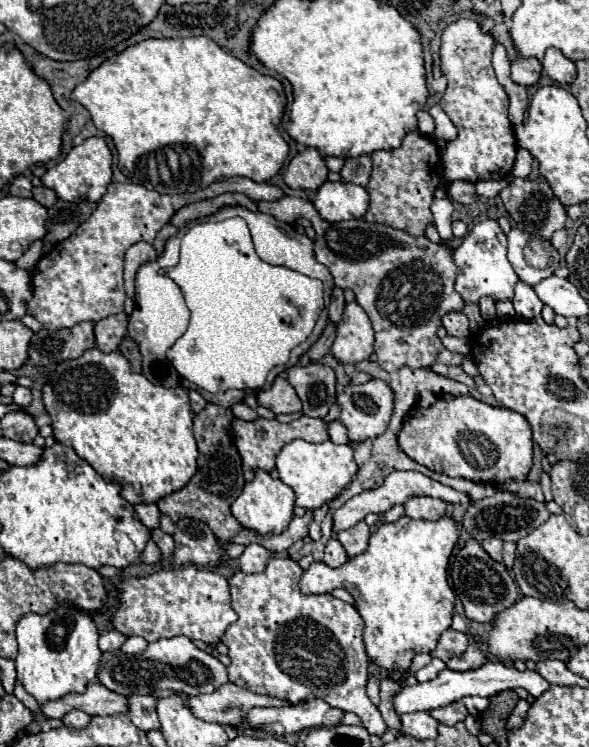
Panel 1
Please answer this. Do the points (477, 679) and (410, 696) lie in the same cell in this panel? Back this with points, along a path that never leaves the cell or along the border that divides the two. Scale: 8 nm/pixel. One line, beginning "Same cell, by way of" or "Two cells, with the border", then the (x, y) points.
Same cell, by way of (419, 692)

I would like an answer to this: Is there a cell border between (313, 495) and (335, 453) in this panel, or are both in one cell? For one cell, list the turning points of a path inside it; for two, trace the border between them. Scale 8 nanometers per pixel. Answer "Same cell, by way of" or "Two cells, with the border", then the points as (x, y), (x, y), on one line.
Same cell, by way of (328, 475)

